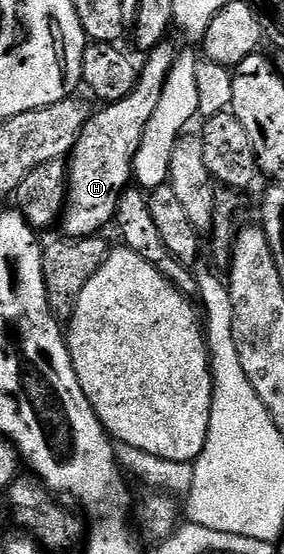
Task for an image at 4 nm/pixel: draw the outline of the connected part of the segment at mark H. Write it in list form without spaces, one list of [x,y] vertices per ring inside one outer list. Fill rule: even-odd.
[[[173,40],[160,42],[155,49],[145,54],[146,66],[141,66],[138,83],[131,93],[119,101],[111,101],[102,110],[95,112],[74,150],[68,158],[68,200],[60,218],[60,229],[70,239],[92,237],[103,232],[106,224],[118,216],[120,199],[135,180],[133,160],[140,147],[145,125],[152,118],[165,80],[176,63],[179,50]]]

